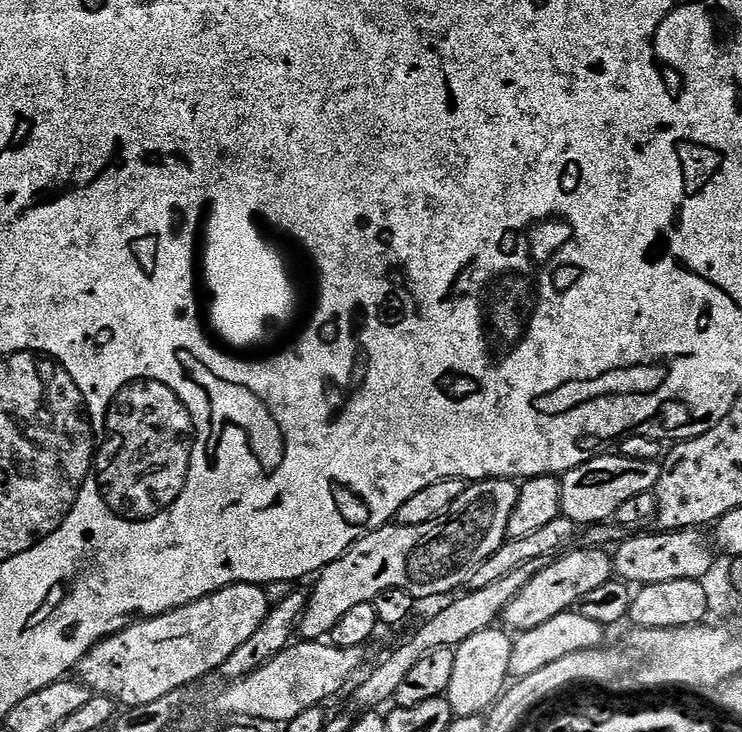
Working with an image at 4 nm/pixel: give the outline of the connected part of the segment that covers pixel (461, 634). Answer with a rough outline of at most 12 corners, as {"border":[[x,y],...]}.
{"border":[[534,558],[446,610],[398,645],[351,689],[360,710],[380,710],[430,650],[454,650],[493,627],[548,563]]}

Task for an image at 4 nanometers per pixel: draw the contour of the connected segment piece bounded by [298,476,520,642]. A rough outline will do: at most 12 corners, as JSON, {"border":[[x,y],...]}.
{"border":[[520,484],[369,532],[315,577],[299,639],[320,642],[382,590],[463,589],[508,539]]}

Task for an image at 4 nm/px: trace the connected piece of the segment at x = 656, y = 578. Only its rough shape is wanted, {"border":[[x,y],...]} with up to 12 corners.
{"border":[[694,528],[629,535],[615,575],[632,586],[703,581],[714,544]]}

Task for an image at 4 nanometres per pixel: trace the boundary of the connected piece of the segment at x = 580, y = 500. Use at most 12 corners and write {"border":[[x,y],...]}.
{"border":[[601,454],[563,473],[563,515],[615,517],[655,489],[655,460]]}

